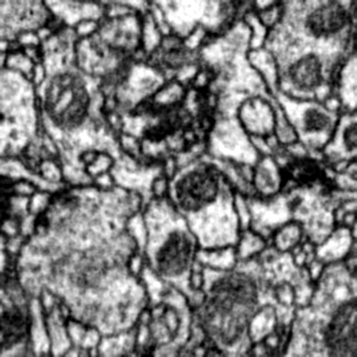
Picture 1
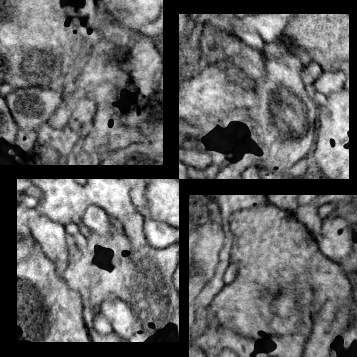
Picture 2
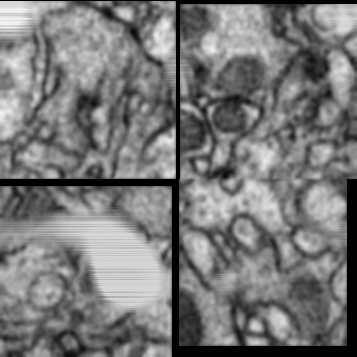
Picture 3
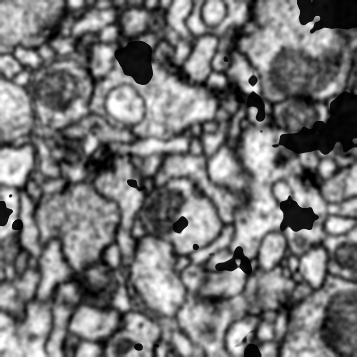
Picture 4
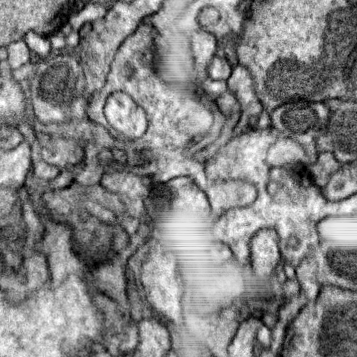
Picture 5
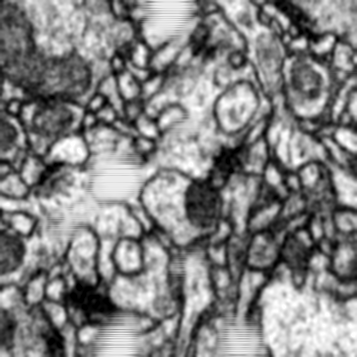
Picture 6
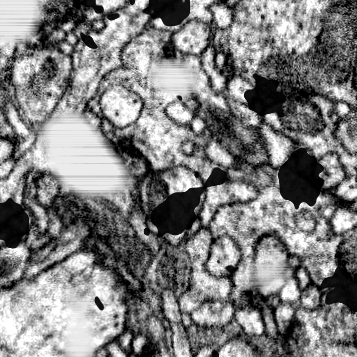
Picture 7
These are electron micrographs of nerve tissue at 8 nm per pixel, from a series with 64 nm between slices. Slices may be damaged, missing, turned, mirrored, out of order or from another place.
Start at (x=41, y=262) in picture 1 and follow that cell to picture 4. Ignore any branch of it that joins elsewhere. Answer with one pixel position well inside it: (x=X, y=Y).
(x=84, y=223)

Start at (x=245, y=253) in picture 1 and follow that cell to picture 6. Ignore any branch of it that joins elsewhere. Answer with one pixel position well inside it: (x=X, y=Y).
(x=147, y=294)

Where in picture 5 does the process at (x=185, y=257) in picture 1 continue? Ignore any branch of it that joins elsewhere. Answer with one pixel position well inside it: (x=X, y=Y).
(x=163, y=285)

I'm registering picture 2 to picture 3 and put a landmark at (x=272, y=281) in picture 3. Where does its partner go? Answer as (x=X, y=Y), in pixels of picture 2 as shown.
(x=121, y=275)

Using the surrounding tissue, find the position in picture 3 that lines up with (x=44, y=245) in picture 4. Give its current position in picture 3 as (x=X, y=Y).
(x=122, y=70)

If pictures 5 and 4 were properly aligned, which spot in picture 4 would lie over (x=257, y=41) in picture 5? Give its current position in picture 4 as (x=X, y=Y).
(x=260, y=31)

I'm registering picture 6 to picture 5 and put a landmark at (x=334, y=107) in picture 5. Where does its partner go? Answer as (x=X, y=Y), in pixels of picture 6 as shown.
(x=17, y=109)

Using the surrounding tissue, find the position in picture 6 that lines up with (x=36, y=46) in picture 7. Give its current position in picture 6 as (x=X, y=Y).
(x=315, y=50)

